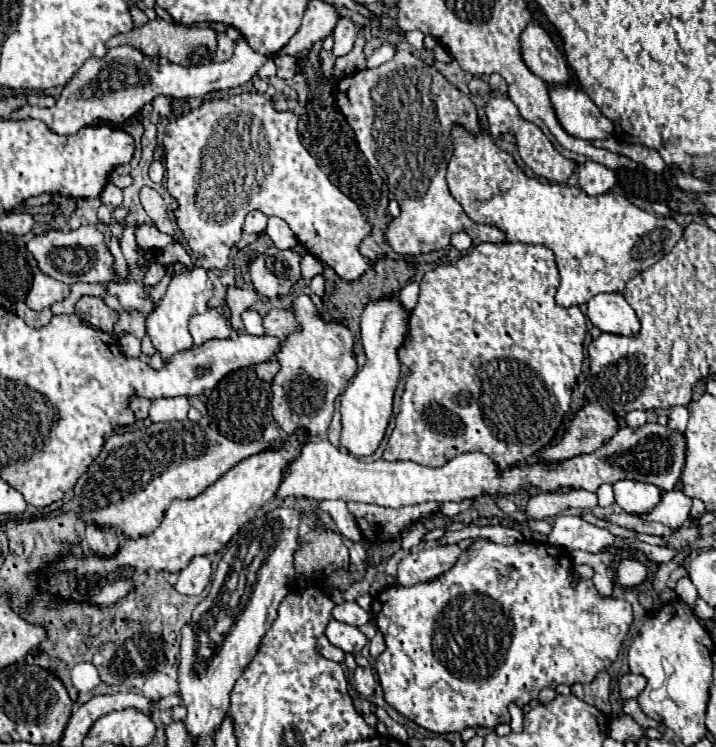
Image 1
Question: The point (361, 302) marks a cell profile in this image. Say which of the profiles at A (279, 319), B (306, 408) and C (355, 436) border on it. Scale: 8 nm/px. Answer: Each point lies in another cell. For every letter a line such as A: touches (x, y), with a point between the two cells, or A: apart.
A: apart
B: touches (347, 327)
C: touches (361, 318)

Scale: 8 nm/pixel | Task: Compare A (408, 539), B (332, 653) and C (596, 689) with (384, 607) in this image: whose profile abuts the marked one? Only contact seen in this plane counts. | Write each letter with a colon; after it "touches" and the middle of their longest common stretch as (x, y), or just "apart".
A: apart
B: apart
C: touches (594, 677)

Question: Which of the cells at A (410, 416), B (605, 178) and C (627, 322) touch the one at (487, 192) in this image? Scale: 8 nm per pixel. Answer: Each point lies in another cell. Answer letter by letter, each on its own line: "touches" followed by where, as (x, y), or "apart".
A: touches (556, 268)
B: touches (594, 195)
C: touches (603, 293)

